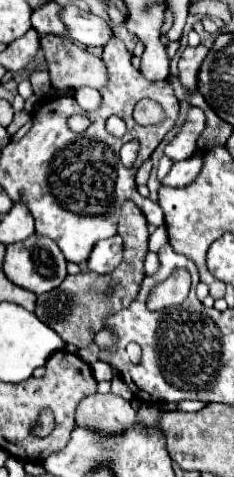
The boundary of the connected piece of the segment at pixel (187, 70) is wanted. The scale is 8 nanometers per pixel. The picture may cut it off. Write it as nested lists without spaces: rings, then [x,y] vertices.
[[[203,45],[187,47],[179,59],[179,79],[189,91],[195,91],[195,75],[199,73],[199,63],[207,55],[207,51],[209,49]]]

